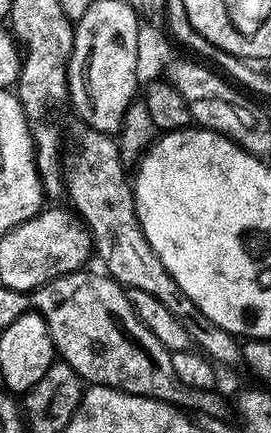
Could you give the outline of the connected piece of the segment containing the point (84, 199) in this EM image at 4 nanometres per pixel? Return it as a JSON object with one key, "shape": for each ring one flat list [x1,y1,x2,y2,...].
{"shape":[[76,122,72,137,67,137,64,158,64,192,72,199,71,207,88,226,92,234,95,255,100,255,103,271,118,281,125,289,146,290,154,294,158,302,169,307,180,322,186,326,195,347,217,365,237,364,242,360,242,344,222,326,210,322,187,294,174,282,174,278,162,266,162,258,154,254,136,213,136,199,132,196,129,169,120,157,119,143,109,133,94,130,88,124]]}

